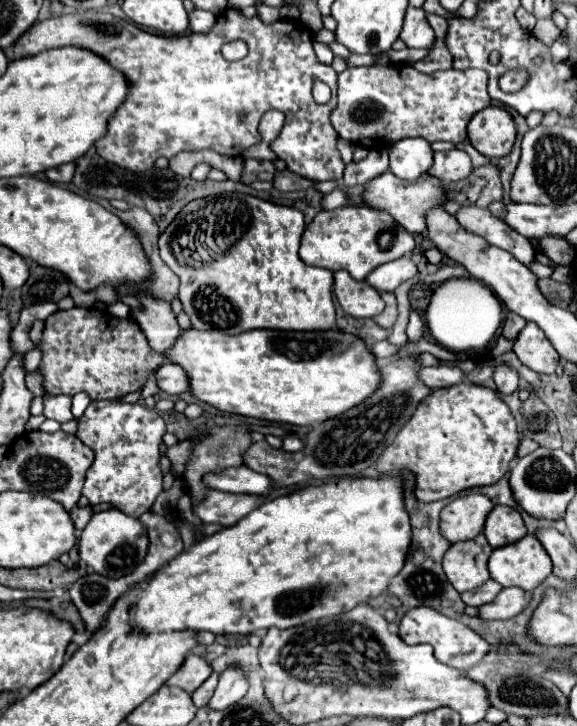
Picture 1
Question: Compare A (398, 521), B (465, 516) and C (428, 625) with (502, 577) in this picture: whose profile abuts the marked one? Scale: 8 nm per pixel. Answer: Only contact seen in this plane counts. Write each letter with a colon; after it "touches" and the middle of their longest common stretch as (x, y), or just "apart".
A: apart
B: apart
C: apart

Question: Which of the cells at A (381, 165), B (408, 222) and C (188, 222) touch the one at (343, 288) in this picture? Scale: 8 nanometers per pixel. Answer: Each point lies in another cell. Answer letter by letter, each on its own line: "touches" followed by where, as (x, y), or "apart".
A: apart
B: apart
C: touches (333, 283)

